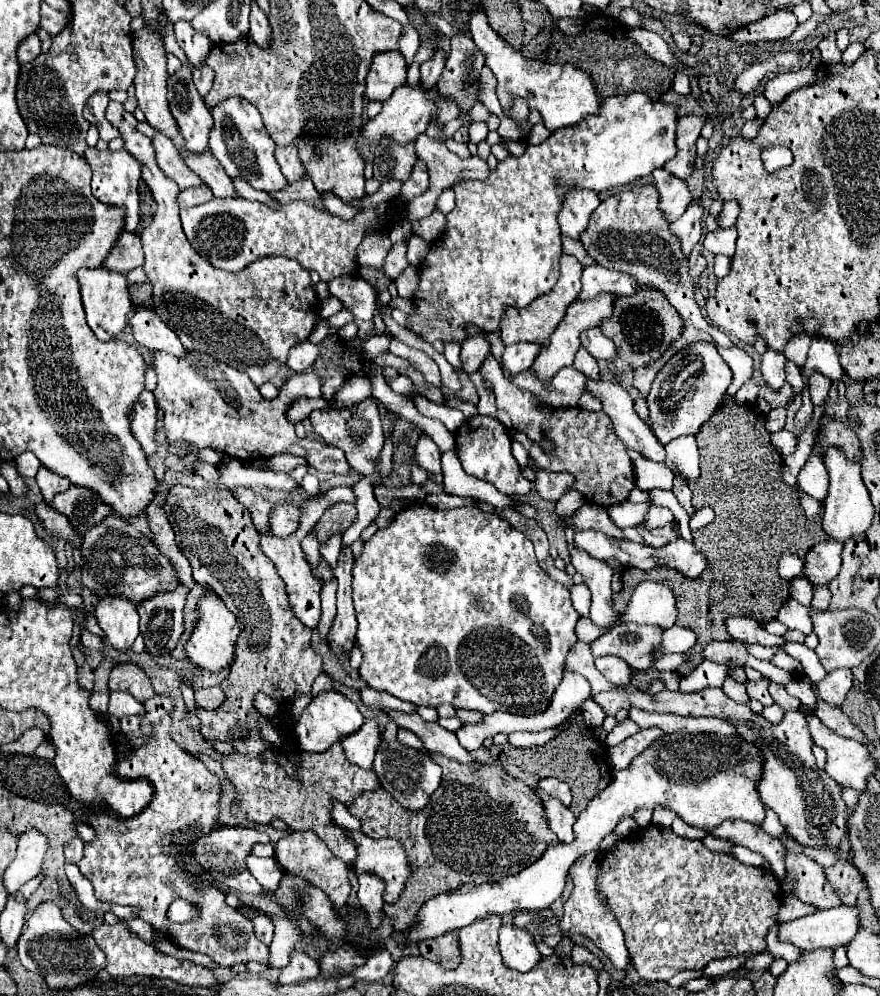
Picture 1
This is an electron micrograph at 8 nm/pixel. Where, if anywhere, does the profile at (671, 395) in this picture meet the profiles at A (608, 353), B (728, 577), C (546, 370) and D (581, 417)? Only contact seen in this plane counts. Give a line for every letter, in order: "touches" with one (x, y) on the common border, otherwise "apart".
A: apart
B: touches (710, 417)
C: apart
D: apart

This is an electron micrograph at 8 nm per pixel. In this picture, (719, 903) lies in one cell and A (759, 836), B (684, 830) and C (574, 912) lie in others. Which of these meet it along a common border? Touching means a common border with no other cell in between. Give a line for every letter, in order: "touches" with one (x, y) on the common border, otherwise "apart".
A: touches (773, 873)
B: touches (683, 837)
C: touches (610, 909)

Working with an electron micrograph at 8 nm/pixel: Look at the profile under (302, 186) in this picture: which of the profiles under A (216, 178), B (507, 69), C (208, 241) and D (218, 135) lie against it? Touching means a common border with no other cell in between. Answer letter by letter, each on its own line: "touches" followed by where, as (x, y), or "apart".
A: apart
B: apart
C: touches (295, 200)
D: touches (280, 189)

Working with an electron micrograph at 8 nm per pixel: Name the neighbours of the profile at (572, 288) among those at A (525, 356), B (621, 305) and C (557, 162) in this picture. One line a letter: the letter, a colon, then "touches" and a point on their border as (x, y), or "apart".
A: touches (526, 342)
B: apart
C: touches (536, 297)

